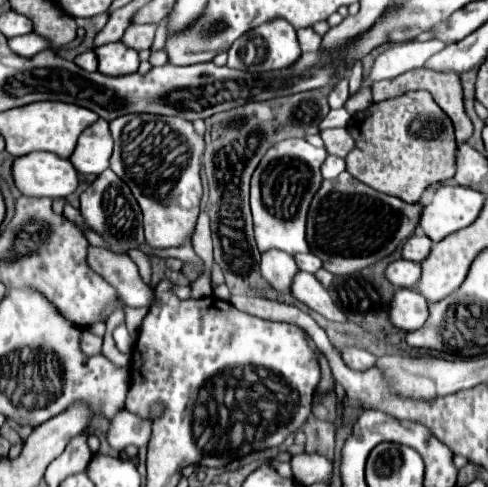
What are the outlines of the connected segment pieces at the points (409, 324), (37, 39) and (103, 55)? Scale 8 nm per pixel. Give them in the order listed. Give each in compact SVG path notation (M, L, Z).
M398 288L394 292L388 310L388 320L392 326L410 332L424 326L426 318L428 318L428 300L422 298L422 294L410 288Z
M30 32L30 34L24 34L24 36L14 36L14 38L10 38L10 48L12 48L16 54L28 58L28 56L34 56L34 54L50 48L50 44L48 44L42 36L38 36L36 32Z
M112 42L94 48L98 58L98 72L108 76L122 76L122 74L134 74L138 70L138 52L128 50L122 42Z

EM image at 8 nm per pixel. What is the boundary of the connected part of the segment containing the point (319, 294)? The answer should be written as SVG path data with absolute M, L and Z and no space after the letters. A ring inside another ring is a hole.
M298 270L292 278L290 284L290 292L296 300L300 300L302 304L306 304L308 308L312 308L314 312L326 316L328 320L334 322L346 322L346 316L338 310L338 306L334 304L334 300L330 298L328 290L314 278L314 274Z

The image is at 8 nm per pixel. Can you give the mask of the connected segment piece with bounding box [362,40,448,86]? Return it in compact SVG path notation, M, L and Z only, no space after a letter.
M428 40L428 42L408 42L408 44L392 44L388 46L374 62L372 72L362 86L372 86L378 80L400 76L412 68L420 68L426 64L430 56L446 48L448 44L442 40Z

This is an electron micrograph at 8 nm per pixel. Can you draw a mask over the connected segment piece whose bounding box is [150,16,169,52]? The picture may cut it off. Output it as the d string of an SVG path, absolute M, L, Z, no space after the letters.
M169 16L165 17L158 26L156 30L154 42L152 44L152 47L150 48L152 52L164 49L164 46L166 44L166 36L168 35L168 31L167 31L168 21L169 21Z

